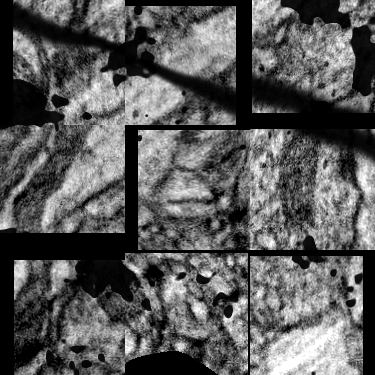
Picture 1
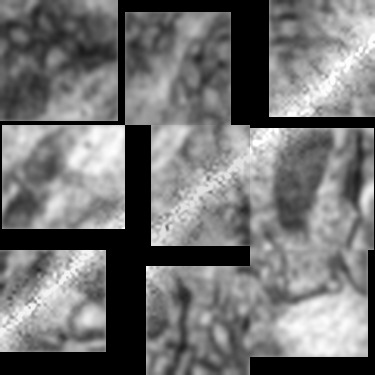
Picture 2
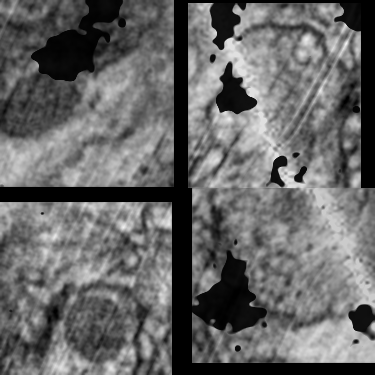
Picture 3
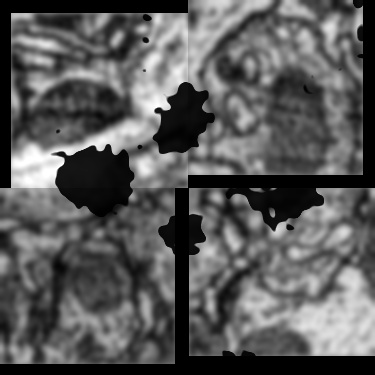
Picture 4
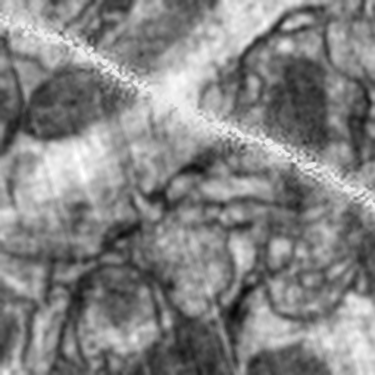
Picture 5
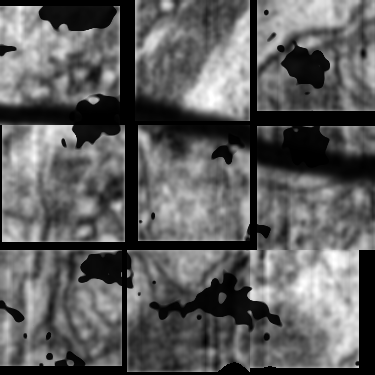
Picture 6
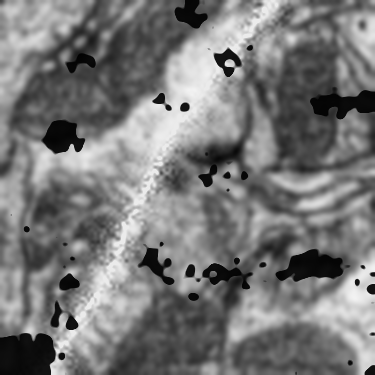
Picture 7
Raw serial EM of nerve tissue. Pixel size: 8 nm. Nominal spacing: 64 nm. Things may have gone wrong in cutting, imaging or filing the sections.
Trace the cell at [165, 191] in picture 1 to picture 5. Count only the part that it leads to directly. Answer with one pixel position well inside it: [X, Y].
[234, 187]

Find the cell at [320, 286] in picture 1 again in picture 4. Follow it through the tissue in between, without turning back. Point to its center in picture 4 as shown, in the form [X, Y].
[299, 168]

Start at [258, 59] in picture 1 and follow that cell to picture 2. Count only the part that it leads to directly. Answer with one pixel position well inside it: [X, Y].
[279, 28]

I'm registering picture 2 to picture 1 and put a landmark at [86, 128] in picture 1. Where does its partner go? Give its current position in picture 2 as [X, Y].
[66, 151]

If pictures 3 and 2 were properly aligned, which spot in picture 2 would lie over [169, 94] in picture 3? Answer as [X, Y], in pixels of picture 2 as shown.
[152, 110]

